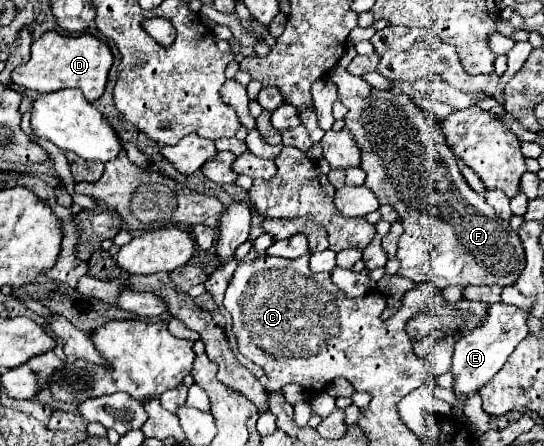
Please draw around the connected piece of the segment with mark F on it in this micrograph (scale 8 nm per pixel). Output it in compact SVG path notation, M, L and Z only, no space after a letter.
M339 65L329 71L329 79L337 85L339 99L349 109L345 115L345 127L353 133L359 145L361 169L367 173L365 185L377 195L379 203L391 205L401 217L405 233L399 237L397 247L397 259L401 261L399 275L415 283L429 281L437 289L445 289L449 285L513 285L525 267L525 253L519 235L509 227L507 221L503 225L503 221L495 217L495 211L485 203L485 199L467 185L457 167L457 159L447 147L435 119L419 109L401 91L375 89Z

